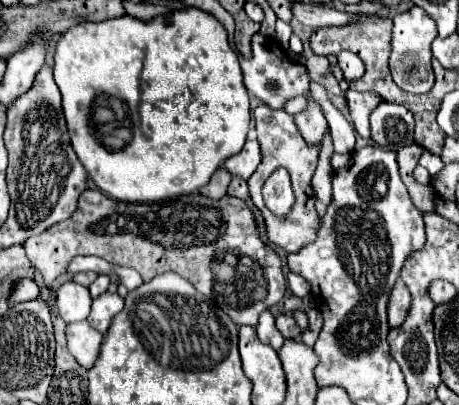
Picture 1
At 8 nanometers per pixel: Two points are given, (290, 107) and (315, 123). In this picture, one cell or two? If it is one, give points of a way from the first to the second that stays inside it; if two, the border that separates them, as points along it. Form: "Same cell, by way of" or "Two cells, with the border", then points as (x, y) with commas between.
Two cells, with the border (293, 117), (296, 116), (296, 114), (302, 112), (302, 110), (304, 110), (304, 108), (308, 106), (308, 101), (306, 100), (305, 95)

